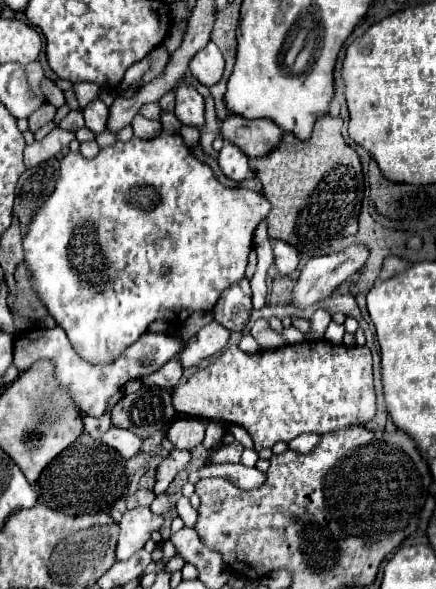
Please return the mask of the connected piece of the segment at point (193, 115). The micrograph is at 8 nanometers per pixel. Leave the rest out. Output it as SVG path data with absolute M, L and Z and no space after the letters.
M179 84L177 88L177 104L175 104L175 116L187 124L187 126L195 126L197 130L205 128L205 116L203 116L203 96L187 86L187 84Z

